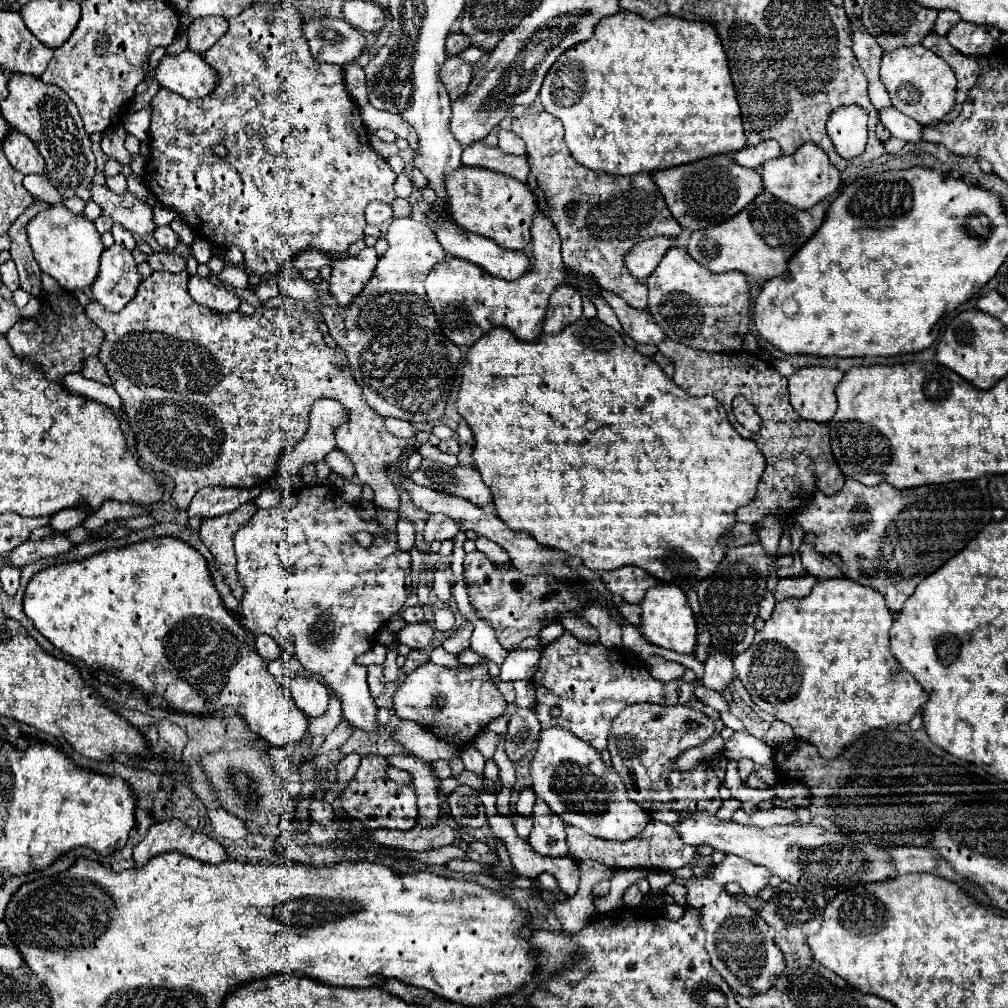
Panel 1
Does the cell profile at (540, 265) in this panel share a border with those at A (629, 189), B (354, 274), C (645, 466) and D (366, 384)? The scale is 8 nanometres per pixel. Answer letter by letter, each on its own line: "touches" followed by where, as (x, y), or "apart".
A: touches (559, 238)
B: apart
C: touches (508, 329)
D: touches (432, 307)

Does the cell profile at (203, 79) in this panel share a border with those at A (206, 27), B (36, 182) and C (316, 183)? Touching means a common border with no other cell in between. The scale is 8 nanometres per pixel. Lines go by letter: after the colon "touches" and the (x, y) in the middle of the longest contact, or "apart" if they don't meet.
A: touches (194, 52)
B: apart
C: touches (196, 98)

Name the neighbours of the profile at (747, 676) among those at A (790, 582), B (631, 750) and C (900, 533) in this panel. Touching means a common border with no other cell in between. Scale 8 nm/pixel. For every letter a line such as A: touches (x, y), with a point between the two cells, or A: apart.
A: touches (798, 597)
B: apart
C: touches (872, 589)

